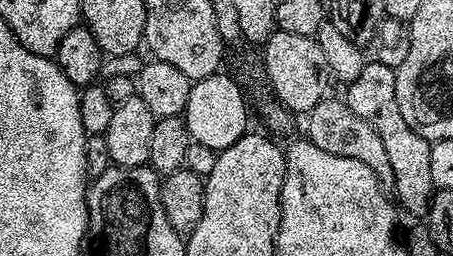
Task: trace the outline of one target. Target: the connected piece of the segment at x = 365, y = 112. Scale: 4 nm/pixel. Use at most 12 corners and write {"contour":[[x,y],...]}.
{"contour":[[365,61],[348,107],[382,136],[395,201],[427,215],[433,143],[398,112],[395,69]]}

